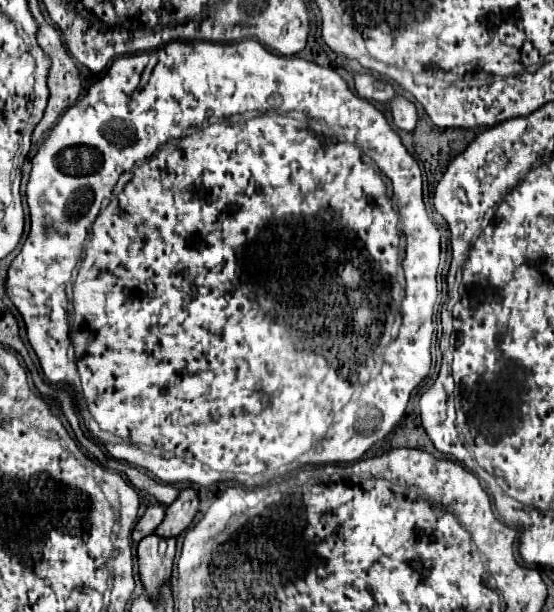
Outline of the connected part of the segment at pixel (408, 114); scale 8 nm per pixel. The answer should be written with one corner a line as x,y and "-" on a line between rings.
396,95
396,97
390,101
390,107
392,107
394,125
396,125
398,129
404,129
404,131
414,131
414,127
416,127
416,123
418,123
418,113
416,113
414,103
410,103
408,99

